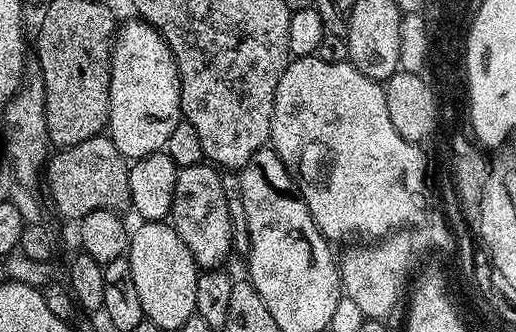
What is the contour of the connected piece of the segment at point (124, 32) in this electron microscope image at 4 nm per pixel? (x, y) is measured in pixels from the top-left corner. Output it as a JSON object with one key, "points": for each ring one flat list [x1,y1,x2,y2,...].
{"points":[[139,17,117,30,112,45,110,101,106,104,106,134,125,159,135,161,163,151,170,133,182,122,180,74,162,36]]}

